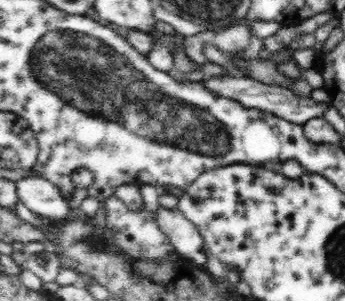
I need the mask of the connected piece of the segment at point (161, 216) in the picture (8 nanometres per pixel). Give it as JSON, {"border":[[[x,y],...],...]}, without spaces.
{"border":[[[160,206],[156,213],[156,223],[175,247],[180,258],[195,266],[206,267],[205,241],[198,228],[179,209],[169,210]]]}

